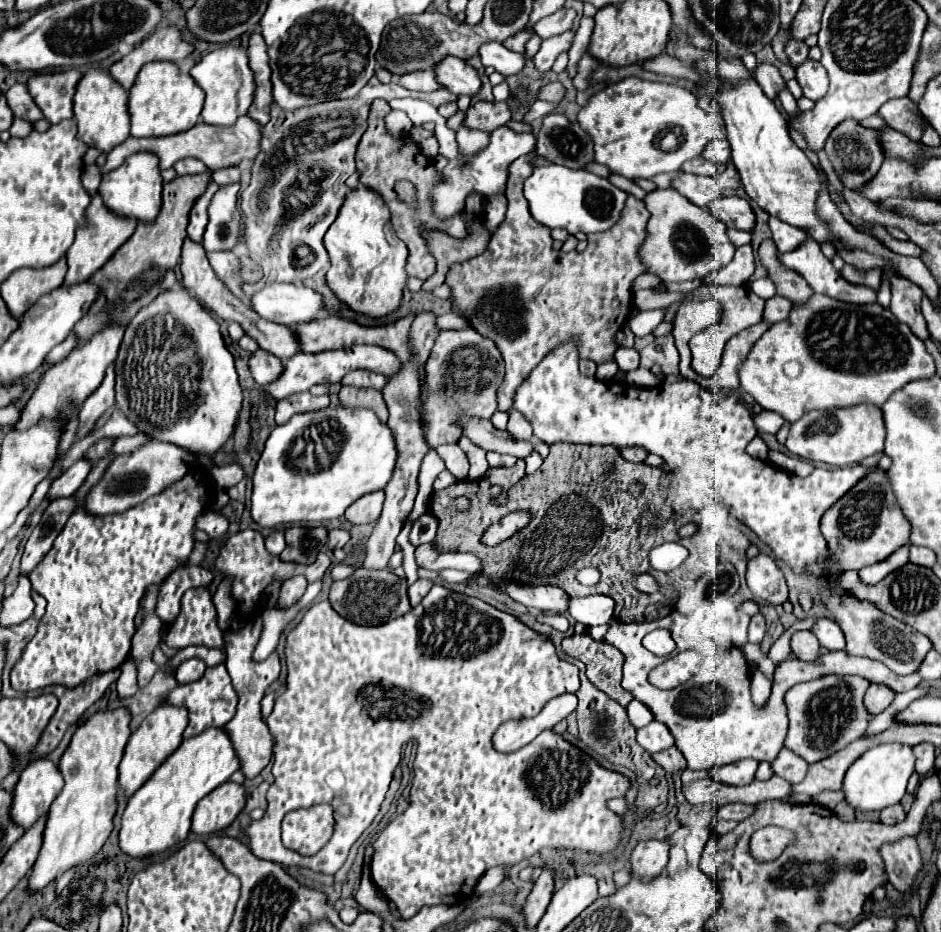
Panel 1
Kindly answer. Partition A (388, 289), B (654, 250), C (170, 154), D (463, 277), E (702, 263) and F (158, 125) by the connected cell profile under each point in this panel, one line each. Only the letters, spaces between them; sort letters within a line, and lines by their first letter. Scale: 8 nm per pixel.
A
B E
C
D
F

